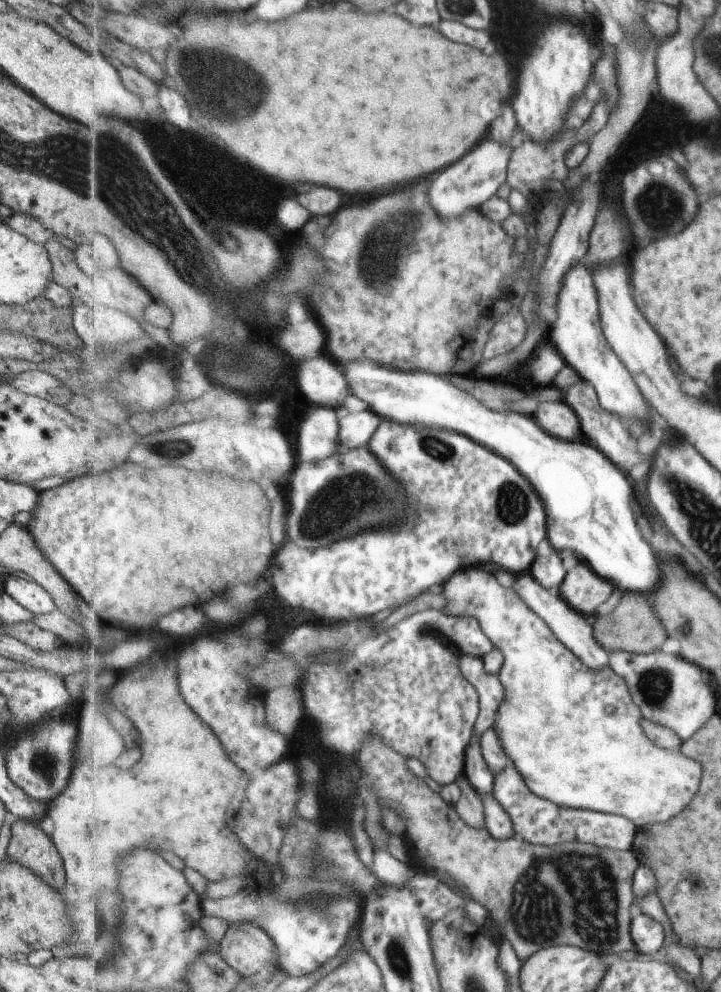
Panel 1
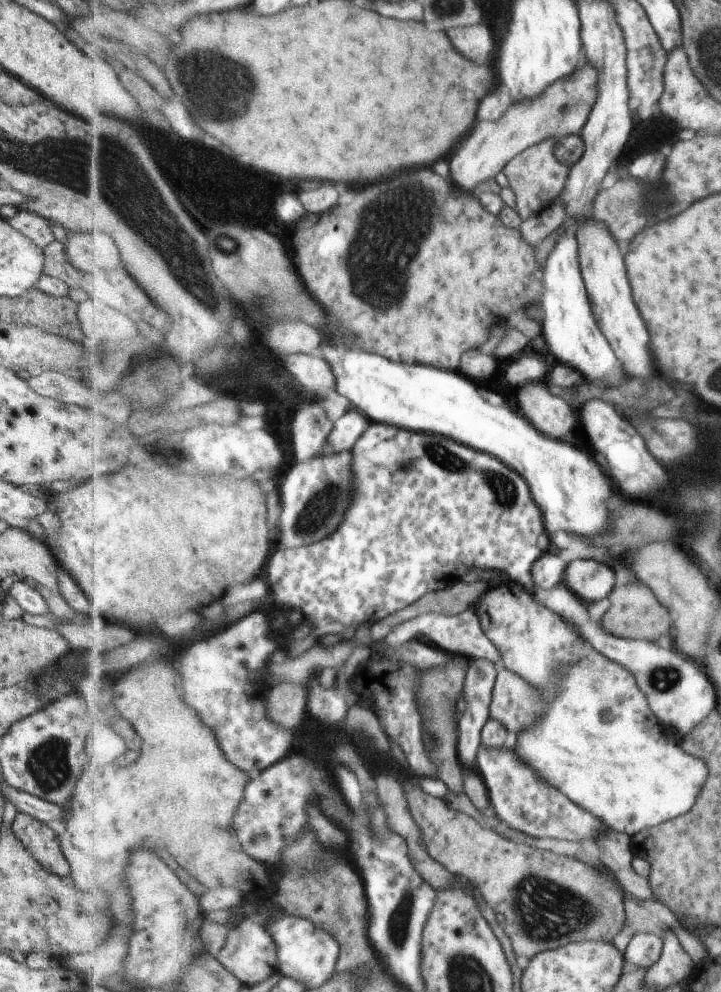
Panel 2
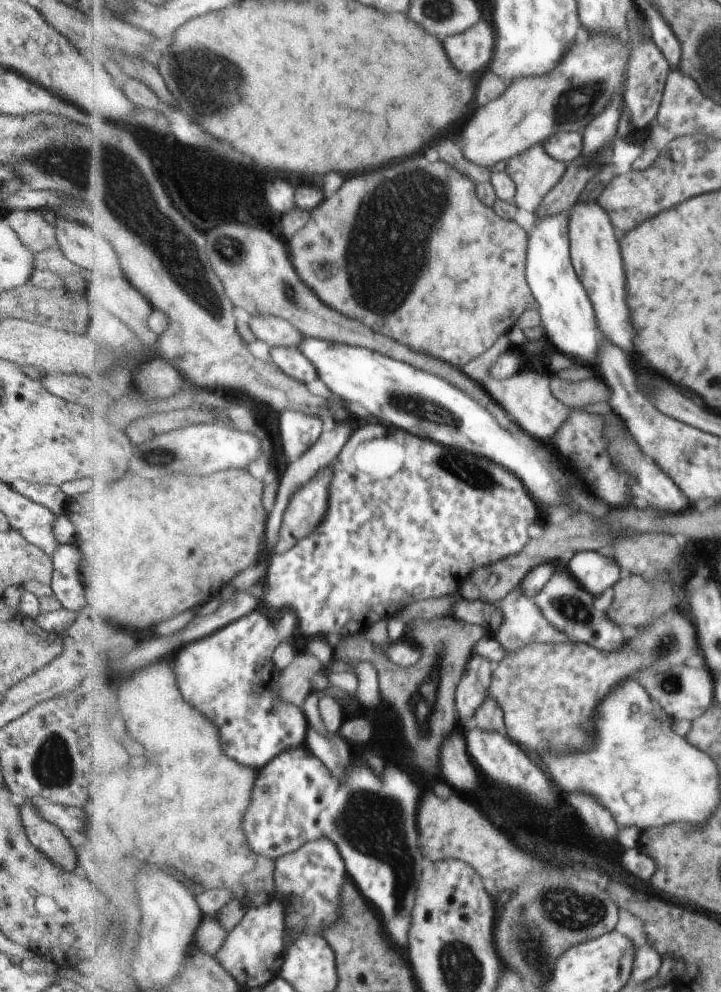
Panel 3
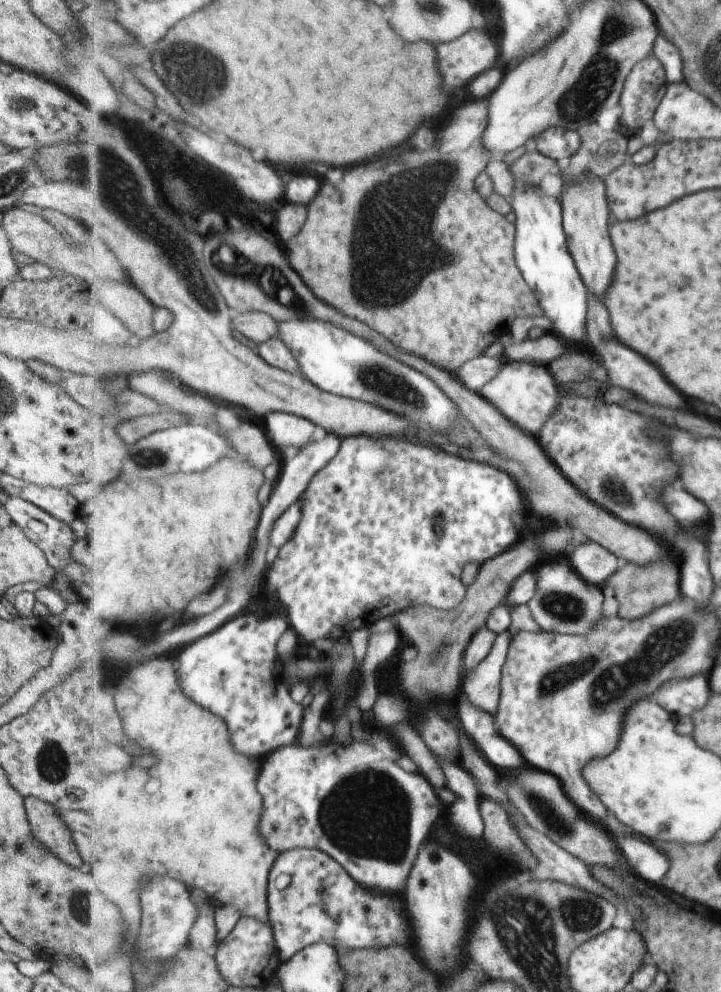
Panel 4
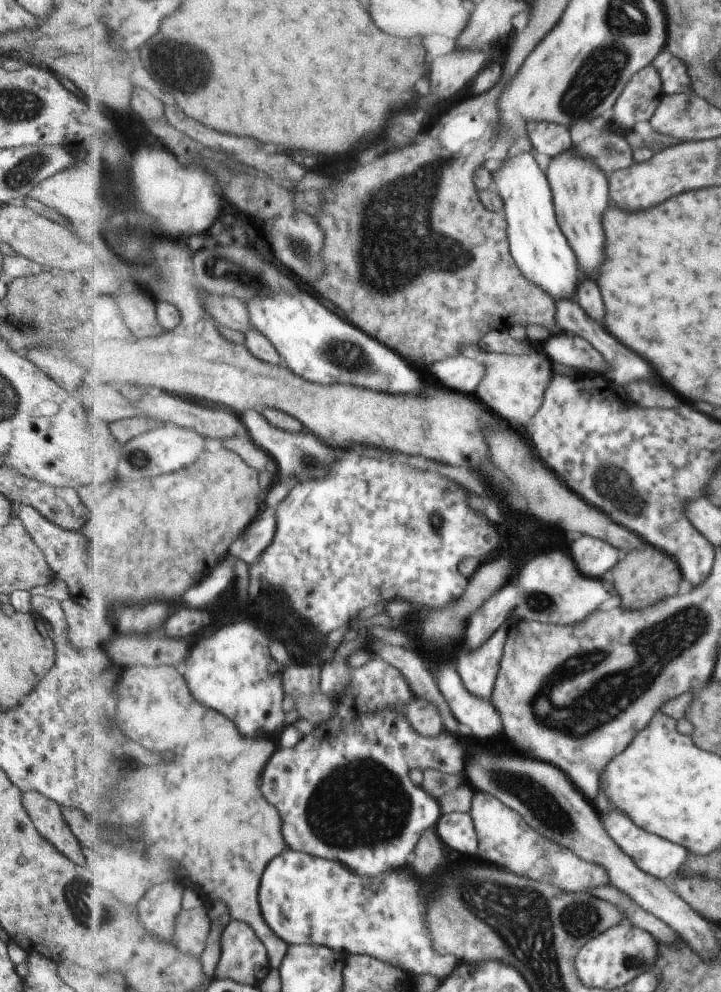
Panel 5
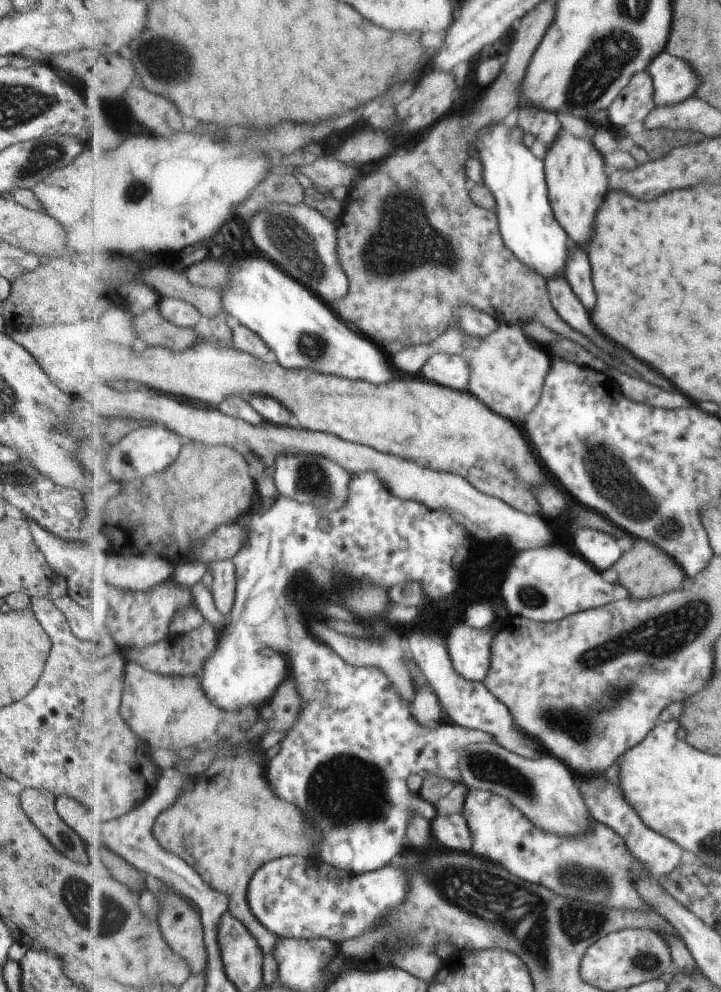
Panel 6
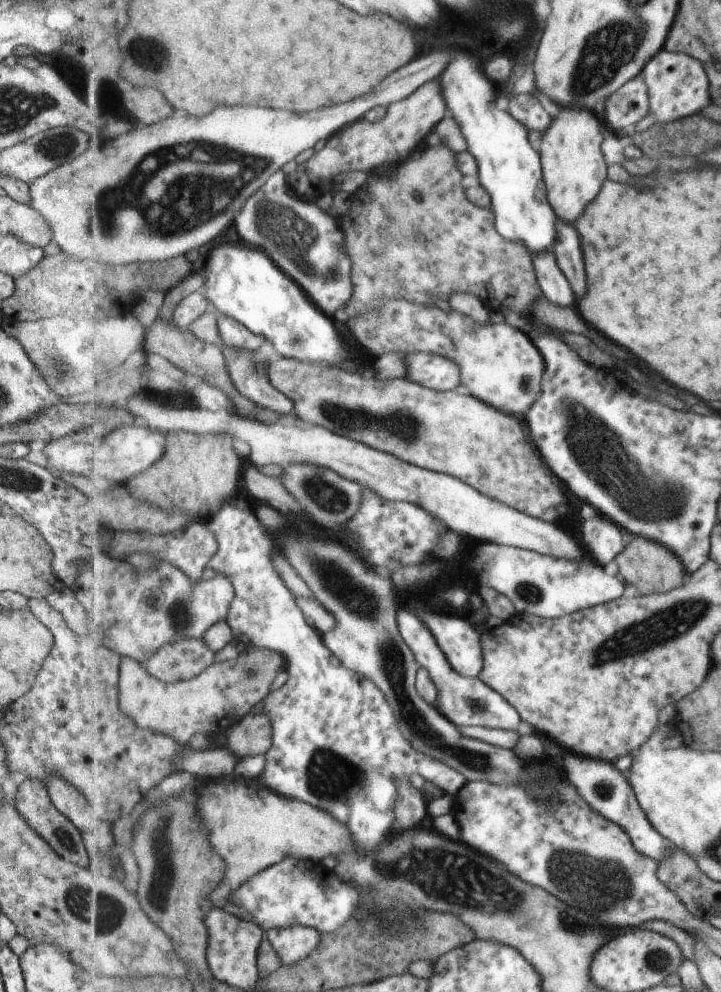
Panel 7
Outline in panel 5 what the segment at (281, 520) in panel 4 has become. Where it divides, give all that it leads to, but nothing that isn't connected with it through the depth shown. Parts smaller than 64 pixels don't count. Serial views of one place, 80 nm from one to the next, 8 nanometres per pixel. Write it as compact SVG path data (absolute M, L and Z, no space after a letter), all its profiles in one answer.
M270 508L261 509L248 529L228 546L227 558L234 557L243 562L254 563L260 559L264 550L270 545L276 533L276 516Z

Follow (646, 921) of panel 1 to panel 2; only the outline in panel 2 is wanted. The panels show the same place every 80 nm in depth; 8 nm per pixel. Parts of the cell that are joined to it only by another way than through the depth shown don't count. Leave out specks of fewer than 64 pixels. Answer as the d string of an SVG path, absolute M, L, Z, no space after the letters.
M659 932L637 935L626 948L624 958L627 964L637 969L650 969L660 958L664 940Z

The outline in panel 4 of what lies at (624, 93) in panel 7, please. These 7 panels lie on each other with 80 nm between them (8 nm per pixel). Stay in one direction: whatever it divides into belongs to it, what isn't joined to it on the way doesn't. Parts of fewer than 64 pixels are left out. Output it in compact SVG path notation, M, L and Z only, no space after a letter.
M649 56L641 61L625 83L625 94L620 98L622 115L619 122L631 130L639 130L645 122L653 121L668 85L665 67L660 60Z

